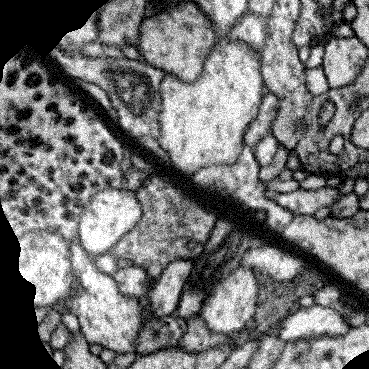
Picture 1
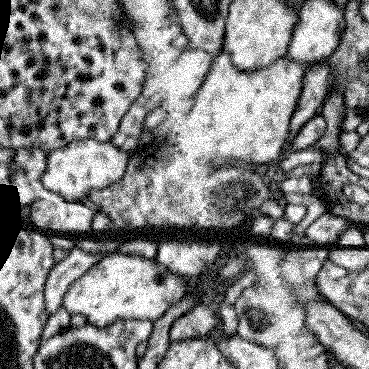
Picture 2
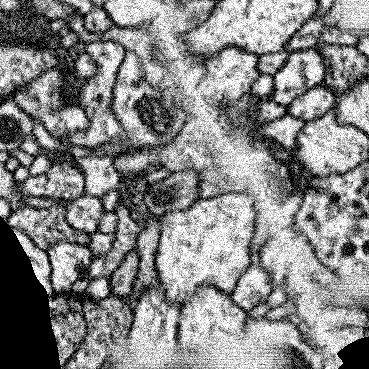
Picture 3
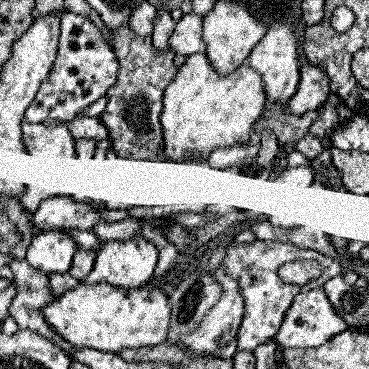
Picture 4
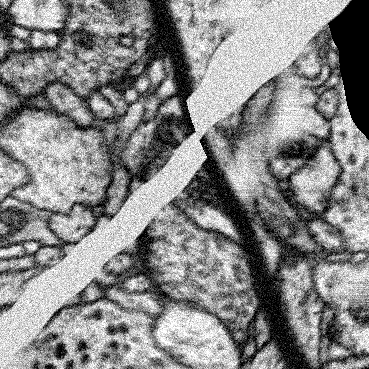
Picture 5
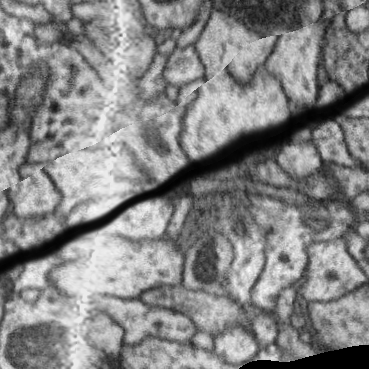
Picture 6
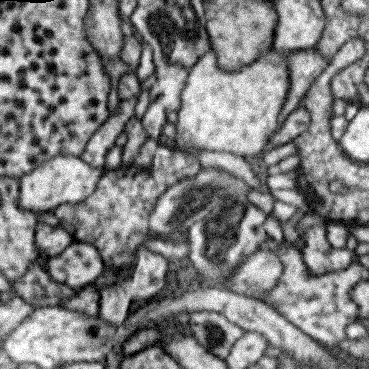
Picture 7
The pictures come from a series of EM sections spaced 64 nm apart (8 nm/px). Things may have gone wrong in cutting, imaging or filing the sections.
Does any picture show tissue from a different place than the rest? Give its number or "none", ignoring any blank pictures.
none

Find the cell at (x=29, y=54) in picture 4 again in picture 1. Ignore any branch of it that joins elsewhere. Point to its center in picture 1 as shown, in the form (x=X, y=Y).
(x=105, y=319)

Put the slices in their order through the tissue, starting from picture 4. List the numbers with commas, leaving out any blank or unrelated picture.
4, 6, 3, 2, 7, 5, 1

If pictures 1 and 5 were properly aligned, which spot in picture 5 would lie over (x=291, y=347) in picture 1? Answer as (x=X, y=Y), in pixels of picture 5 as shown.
(x=332, y=215)

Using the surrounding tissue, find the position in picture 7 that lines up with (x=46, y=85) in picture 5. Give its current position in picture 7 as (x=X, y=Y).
(x=307, y=114)

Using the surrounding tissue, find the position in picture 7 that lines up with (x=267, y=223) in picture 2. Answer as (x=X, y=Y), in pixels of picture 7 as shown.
(x=257, y=214)

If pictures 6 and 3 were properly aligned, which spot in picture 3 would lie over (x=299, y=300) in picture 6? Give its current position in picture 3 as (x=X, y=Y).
(x=73, y=61)

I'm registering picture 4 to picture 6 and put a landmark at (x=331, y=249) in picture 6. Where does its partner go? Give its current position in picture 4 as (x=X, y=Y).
(x=313, y=297)

